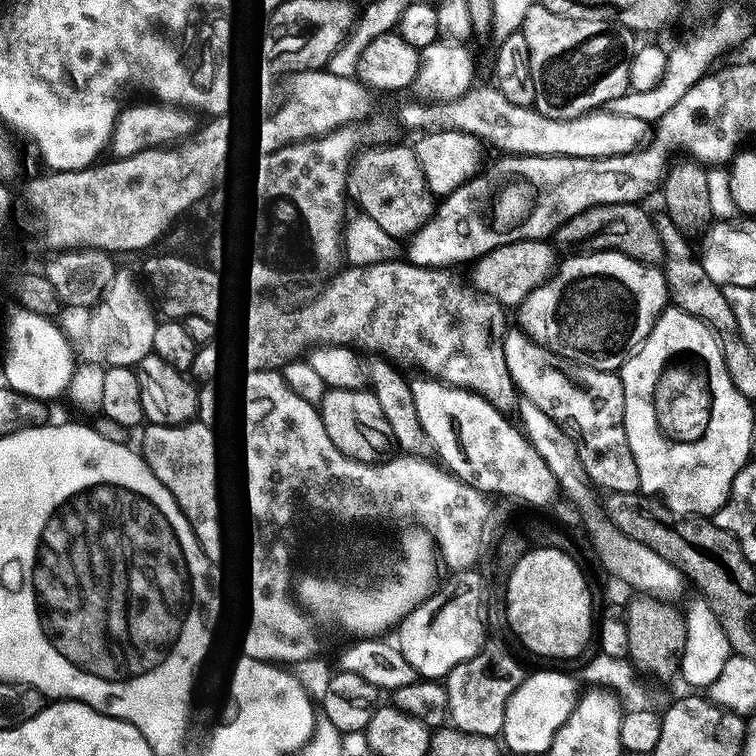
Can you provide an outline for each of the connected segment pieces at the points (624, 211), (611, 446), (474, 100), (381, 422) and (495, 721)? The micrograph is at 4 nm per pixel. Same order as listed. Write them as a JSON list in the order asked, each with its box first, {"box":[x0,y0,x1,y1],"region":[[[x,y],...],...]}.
[{"box":[558,203,666,266],"region":[[[639,203],[635,204],[605,204],[602,208],[604,221],[599,224],[595,220],[591,211],[581,213],[575,221],[571,221],[559,228],[558,236],[565,240],[566,243],[576,250],[579,244],[588,244],[592,236],[596,236],[595,251],[598,252],[621,252],[630,258],[639,260],[642,264],[660,266],[665,263],[666,257],[660,229],[655,219],[648,217],[646,209],[642,208]]]},{"box":[504,326,640,492],"region":[[[512,326],[504,334],[504,353],[506,364],[510,370],[512,381],[516,383],[516,391],[525,401],[534,402],[542,414],[546,414],[565,432],[572,433],[576,443],[580,445],[580,461],[584,467],[584,475],[597,489],[608,492],[635,492],[640,487],[638,466],[634,462],[634,454],[630,450],[630,442],[624,429],[624,391],[622,382],[616,372],[594,370],[590,366],[574,364],[554,354],[549,348],[534,343],[519,328]]]},{"box":[452,86,650,159],"region":[[[473,86],[453,108],[456,108],[452,112],[453,129],[469,132],[487,143],[489,140],[506,154],[602,159],[604,156],[624,155],[642,149],[650,136],[650,124],[642,118],[593,110],[585,116],[559,120],[543,116],[535,107],[528,105],[527,108],[524,104],[515,104],[496,88]]]},{"box":[318,388,394,464],"region":[[[336,388],[319,401],[318,407],[330,438],[350,458],[361,460],[363,464],[379,464],[393,455],[394,439],[390,422],[383,414],[382,405],[372,390]]]},{"box":[446,639,524,737],"region":[[[489,639],[474,658],[454,666],[446,677],[448,689],[448,718],[451,727],[483,736],[499,737],[508,716],[508,703],[524,680],[524,668],[512,657],[504,644]]]}]

